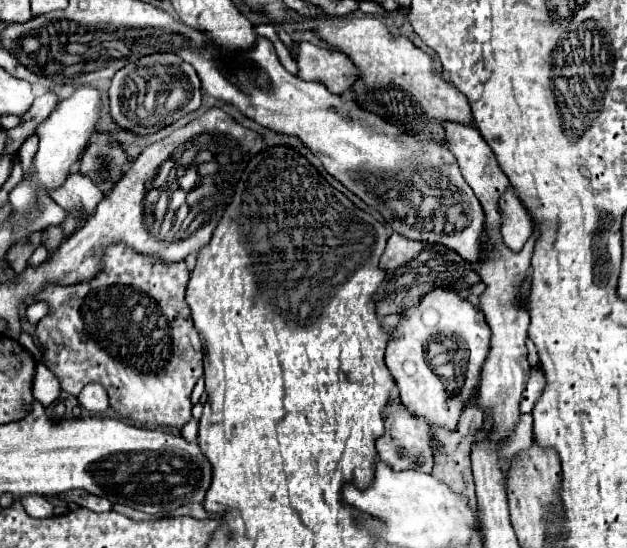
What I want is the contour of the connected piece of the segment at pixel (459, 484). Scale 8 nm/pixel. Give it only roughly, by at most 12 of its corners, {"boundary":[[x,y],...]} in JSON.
{"boundary":[[475,397],[453,433],[431,429],[431,475],[475,509],[469,451],[483,425]]}

